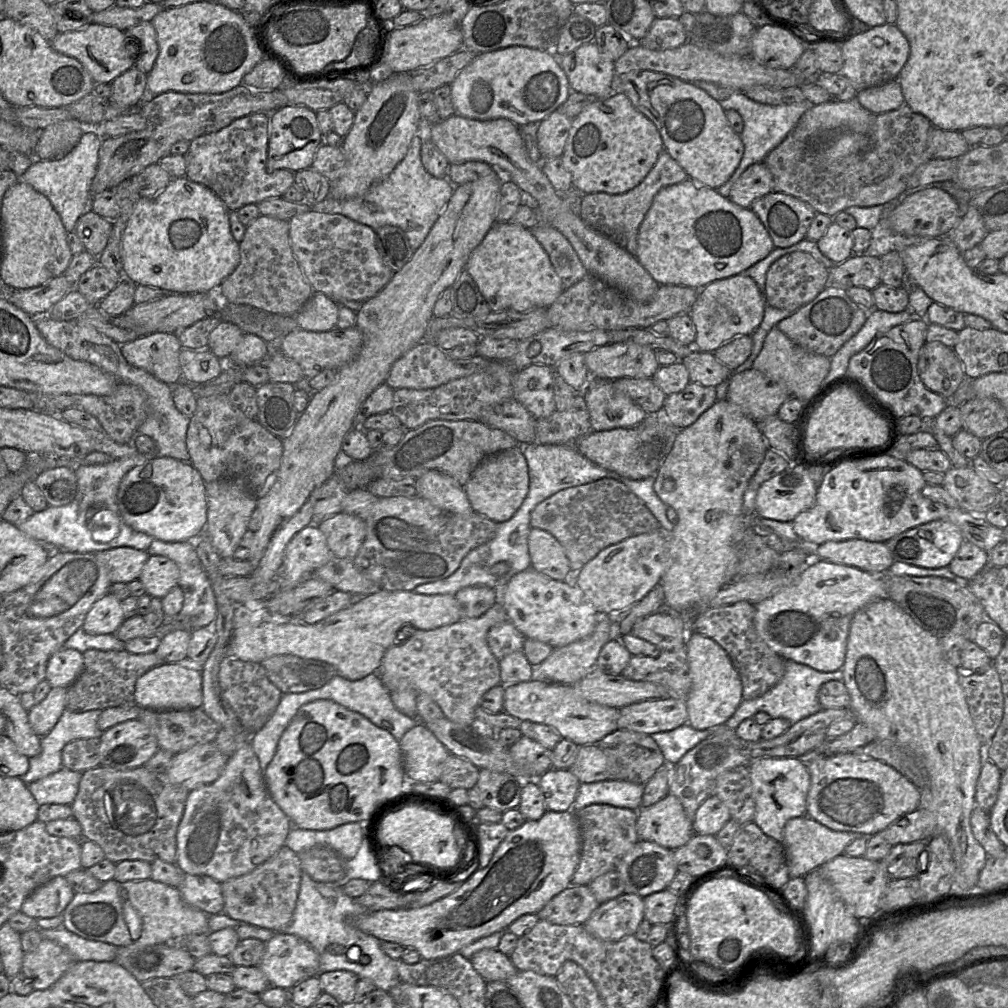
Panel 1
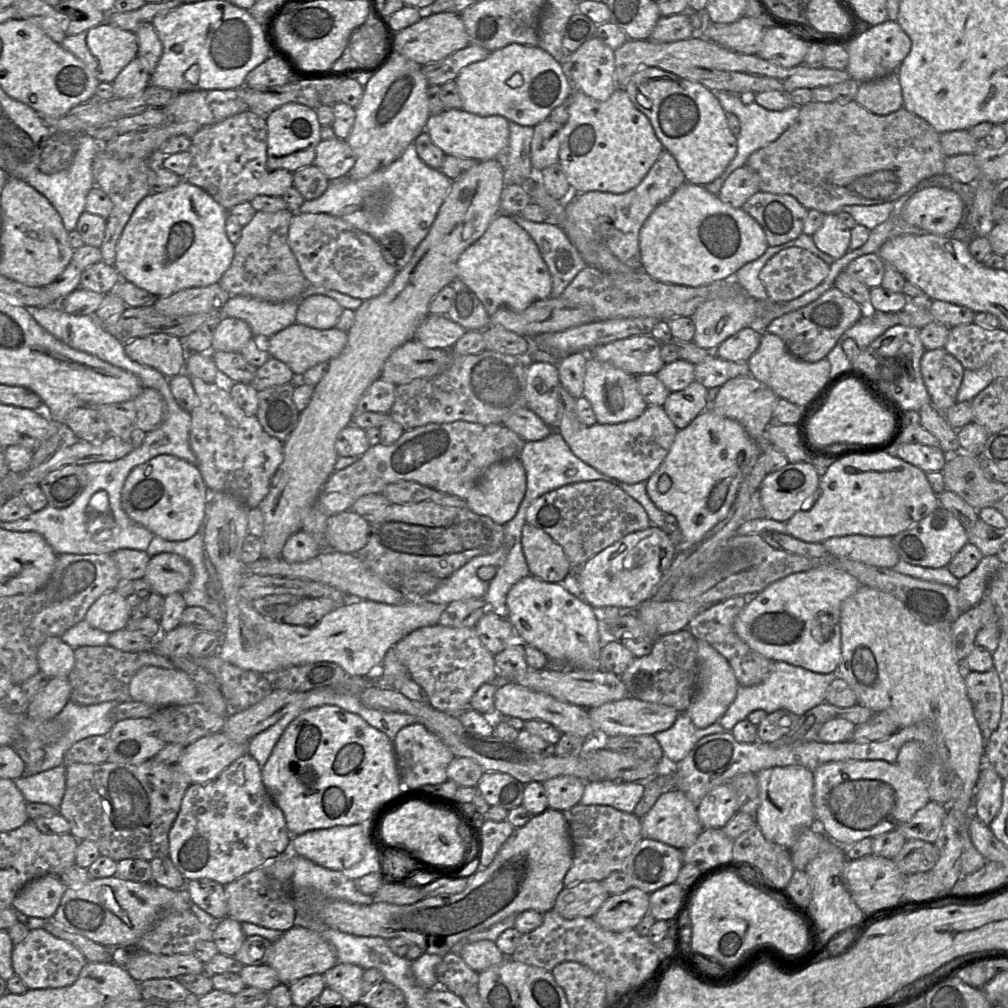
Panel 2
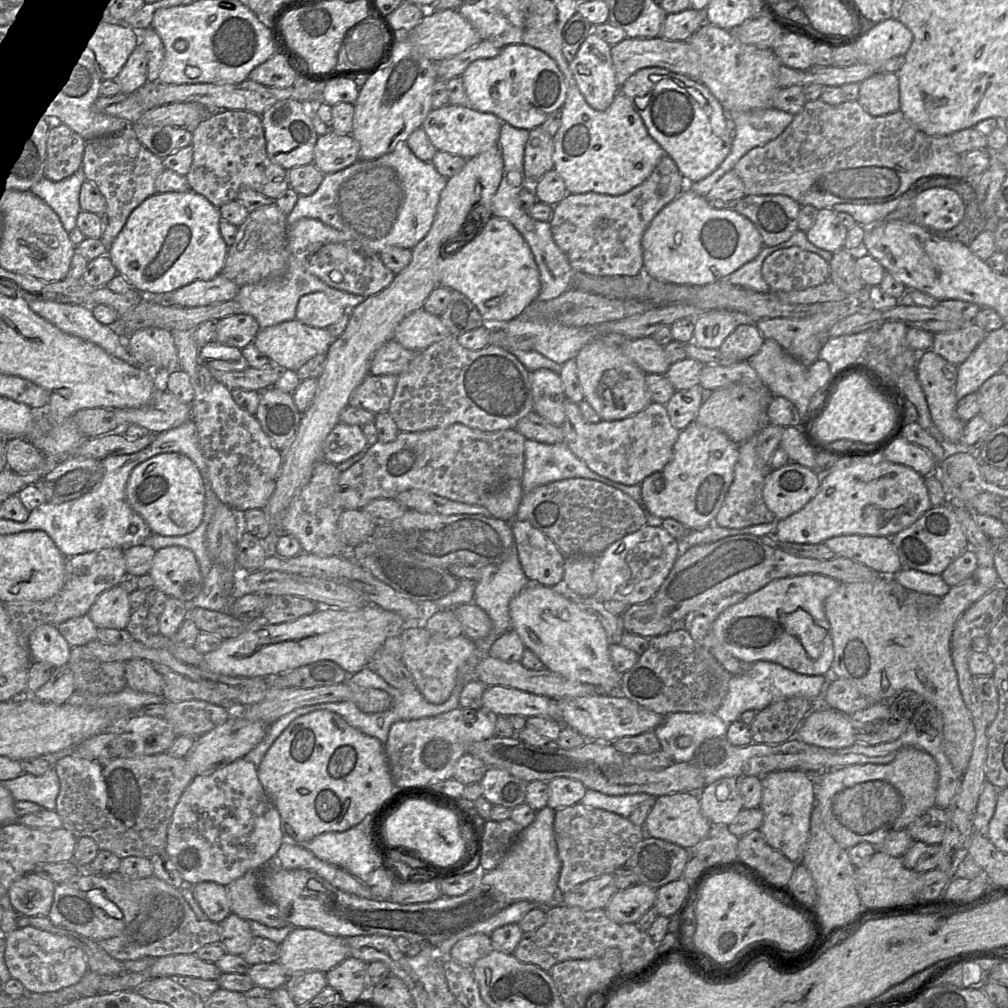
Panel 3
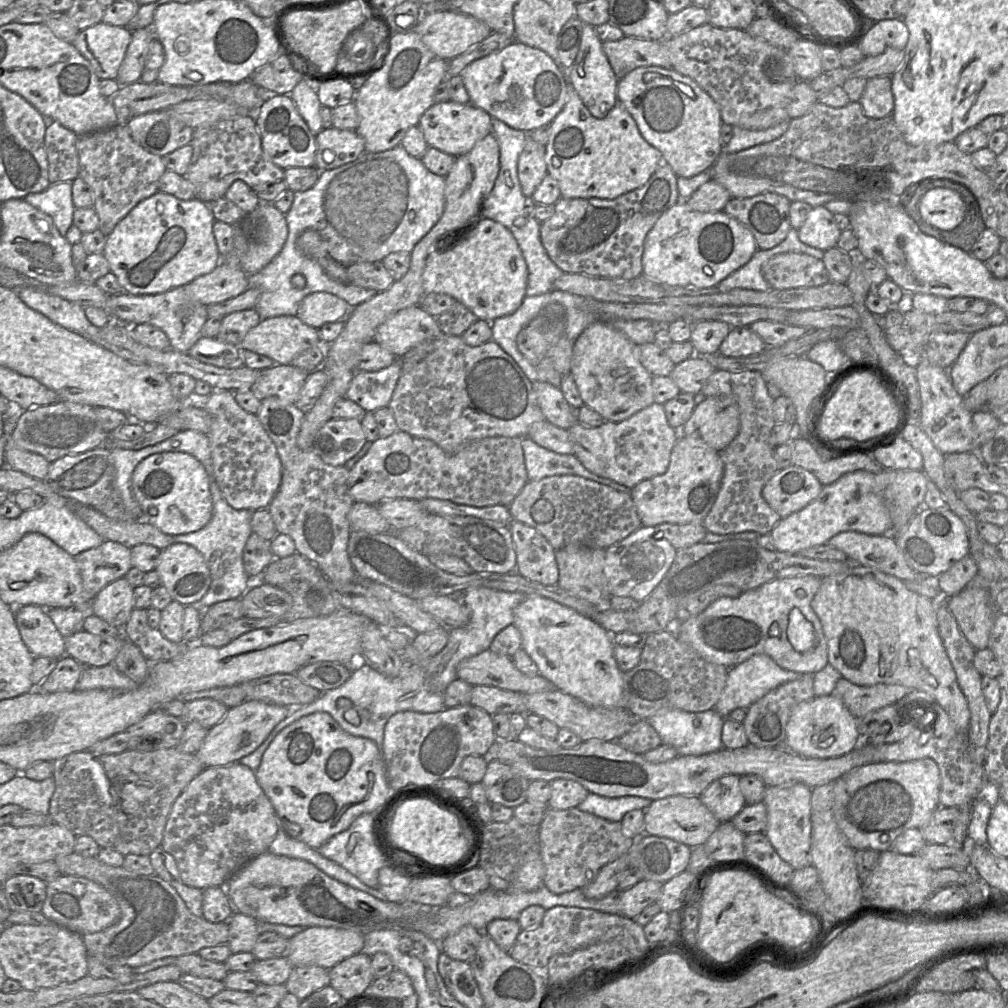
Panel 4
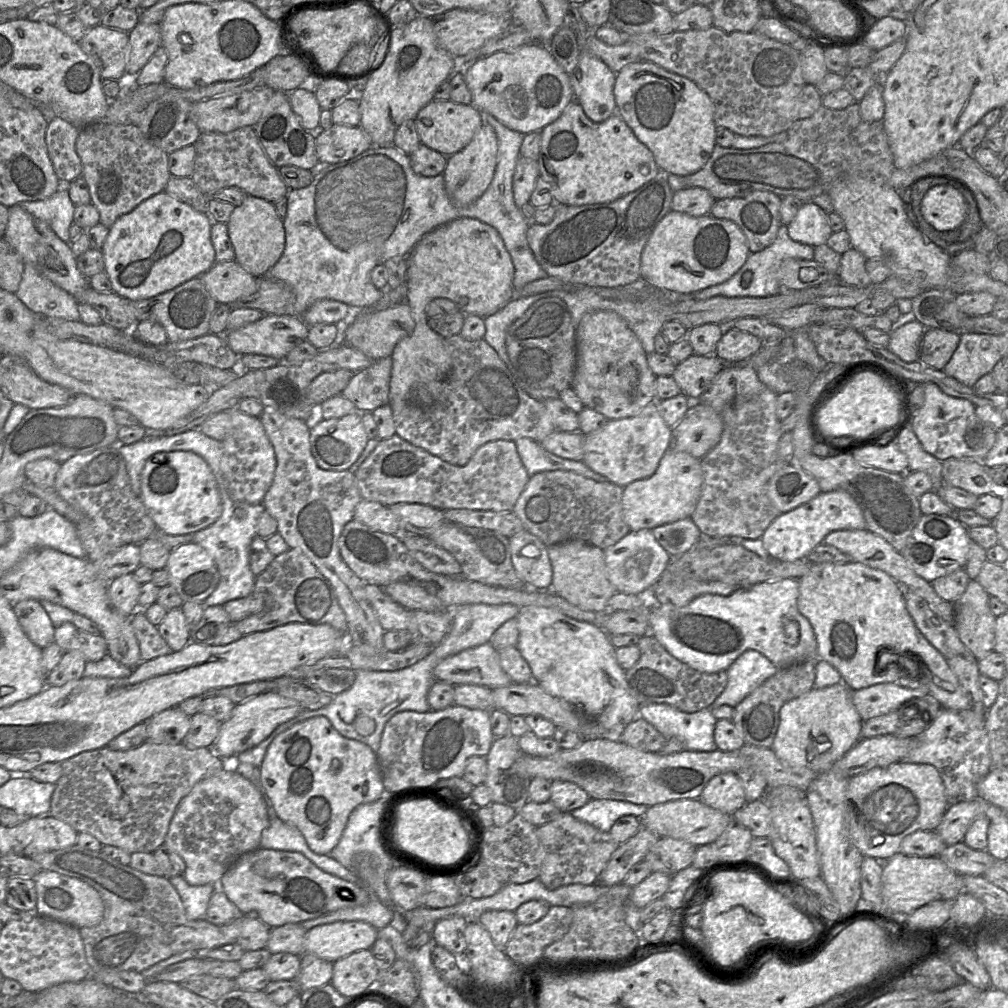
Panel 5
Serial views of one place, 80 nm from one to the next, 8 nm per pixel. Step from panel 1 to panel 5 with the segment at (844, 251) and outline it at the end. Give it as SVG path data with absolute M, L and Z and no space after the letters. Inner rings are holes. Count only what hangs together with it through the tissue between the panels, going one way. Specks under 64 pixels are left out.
M805 202L786 227L793 241L812 247L826 244L833 233L828 213L813 202Z

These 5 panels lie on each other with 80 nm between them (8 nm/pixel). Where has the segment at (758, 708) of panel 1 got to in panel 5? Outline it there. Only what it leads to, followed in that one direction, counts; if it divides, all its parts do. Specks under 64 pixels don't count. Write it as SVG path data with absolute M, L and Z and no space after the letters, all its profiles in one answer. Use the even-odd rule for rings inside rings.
M746 650L727 669L728 683L709 708L721 705L735 707L778 670L779 668L759 651Z

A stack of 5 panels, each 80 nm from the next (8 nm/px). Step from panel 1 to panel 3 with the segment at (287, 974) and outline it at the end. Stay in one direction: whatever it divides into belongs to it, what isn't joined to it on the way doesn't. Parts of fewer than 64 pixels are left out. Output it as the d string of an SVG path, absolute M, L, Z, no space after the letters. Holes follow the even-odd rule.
M294 928L280 944L279 963L288 973L327 973L350 956L347 938L312 928Z

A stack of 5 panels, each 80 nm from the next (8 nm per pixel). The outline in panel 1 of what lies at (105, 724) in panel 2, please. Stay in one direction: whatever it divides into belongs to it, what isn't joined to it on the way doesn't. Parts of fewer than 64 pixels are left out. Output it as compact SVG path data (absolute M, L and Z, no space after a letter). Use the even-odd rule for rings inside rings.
M65 709L54 728L41 738L41 752L29 758L29 769L22 777L27 785L63 768L63 748L72 741L100 738L98 717L103 710L73 712Z

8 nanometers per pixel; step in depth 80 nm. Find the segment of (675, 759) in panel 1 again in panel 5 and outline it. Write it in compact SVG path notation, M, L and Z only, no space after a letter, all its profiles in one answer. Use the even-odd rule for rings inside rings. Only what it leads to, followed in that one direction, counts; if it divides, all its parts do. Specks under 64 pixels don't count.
M665 703L640 704L639 716L652 724L666 739L677 737L683 741L685 750L696 752L713 752L718 750L714 739L717 719L710 708L704 708L694 713L681 711Z

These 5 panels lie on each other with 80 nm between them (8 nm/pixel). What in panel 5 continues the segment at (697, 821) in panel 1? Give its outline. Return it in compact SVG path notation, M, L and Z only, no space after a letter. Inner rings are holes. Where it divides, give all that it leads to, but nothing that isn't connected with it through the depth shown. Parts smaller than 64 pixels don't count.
M727 772L714 776L699 798L704 804L723 813L733 815L744 807L746 797L737 773Z

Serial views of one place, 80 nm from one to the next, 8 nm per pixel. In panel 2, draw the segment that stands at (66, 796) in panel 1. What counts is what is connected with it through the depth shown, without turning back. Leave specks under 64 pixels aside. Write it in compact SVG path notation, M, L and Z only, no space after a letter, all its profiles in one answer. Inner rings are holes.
M61 765L47 771L23 775L14 782L26 802L44 803L59 810L66 788L66 769Z

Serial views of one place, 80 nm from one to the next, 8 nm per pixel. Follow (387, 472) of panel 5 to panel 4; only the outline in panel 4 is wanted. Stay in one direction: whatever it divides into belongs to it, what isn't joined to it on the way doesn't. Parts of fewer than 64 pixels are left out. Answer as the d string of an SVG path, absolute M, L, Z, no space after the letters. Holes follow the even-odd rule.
M397 430L395 433L387 438L379 437L377 440L372 442L372 445L366 455L360 461L358 461L352 469L349 470L349 478L347 483L348 493L355 502L365 502L374 505L377 505L381 501L389 499L422 500L425 498L436 498L441 500L448 500L455 504L472 507L488 507L495 505L503 505L508 507L513 502L518 493L521 491L521 489L525 486L525 484L529 481L525 467L521 441L521 437L486 437L469 443L458 453L451 455L443 451L437 444L435 444L431 440L413 437L406 432Z

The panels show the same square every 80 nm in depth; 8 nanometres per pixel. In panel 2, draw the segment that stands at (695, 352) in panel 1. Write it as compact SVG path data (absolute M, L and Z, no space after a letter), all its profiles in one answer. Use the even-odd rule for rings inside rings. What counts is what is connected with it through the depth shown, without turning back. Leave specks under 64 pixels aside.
M712 355L695 365L694 375L695 381L710 389L721 387L735 377L750 375L750 371L747 362L727 361Z

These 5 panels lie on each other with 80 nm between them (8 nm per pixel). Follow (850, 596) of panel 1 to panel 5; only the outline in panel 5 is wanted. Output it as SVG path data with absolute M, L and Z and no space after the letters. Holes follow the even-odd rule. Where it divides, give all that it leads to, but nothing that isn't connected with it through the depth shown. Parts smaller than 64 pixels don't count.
M780 578L760 582L750 587L737 588L728 596L702 594L683 607L656 604L652 607L649 617L650 633L657 638L671 655L700 672L714 673L727 670L743 652L750 649L762 653L778 668L784 668L818 658L814 630L809 620L798 610L798 597L799 579ZM783 617L796 620L800 625L799 641L795 645L790 645L787 642Z

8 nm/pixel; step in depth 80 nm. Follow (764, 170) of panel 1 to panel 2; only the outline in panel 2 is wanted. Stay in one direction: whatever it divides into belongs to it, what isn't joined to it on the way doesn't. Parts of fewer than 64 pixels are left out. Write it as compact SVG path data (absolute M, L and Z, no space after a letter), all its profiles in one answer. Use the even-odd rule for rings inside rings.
M743 166L727 177L717 196L725 204L741 209L743 204L759 191L758 175L748 166Z

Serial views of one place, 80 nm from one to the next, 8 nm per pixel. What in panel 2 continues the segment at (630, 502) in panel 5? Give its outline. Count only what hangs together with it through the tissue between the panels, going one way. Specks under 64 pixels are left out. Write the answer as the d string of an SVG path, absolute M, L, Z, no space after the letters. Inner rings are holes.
M706 409L686 428L678 430L662 464L646 481L646 492L655 506L674 515L683 541L677 551L698 544L706 533L724 520L738 489L752 471L759 456L759 444L737 421Z

